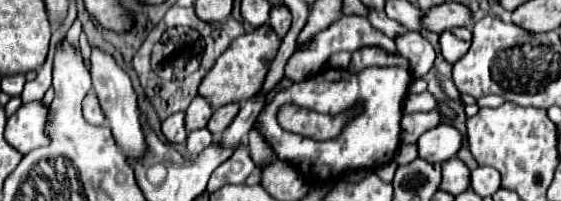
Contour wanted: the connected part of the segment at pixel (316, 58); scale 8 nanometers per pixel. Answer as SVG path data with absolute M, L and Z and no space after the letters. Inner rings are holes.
M344 16L340 20L336 20L330 28L322 30L310 44L302 46L300 50L296 50L292 54L292 58L288 60L286 64L286 76L292 78L292 80L300 80L304 82L304 78L312 78L312 74L316 74L322 64L326 62L326 58L334 52L340 52L340 50L346 50L346 52L354 52L358 48L364 48L364 46L378 46L378 48L384 48L388 52L396 52L396 46L394 46L394 40L390 40L386 34L380 34L380 30L376 30L368 18L364 16Z

